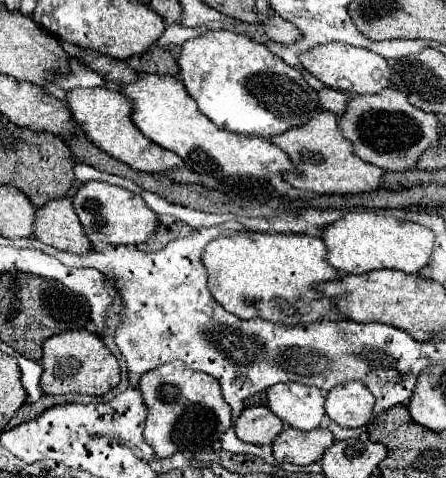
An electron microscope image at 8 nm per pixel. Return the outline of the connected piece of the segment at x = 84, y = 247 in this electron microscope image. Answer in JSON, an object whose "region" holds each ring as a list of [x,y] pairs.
{"region":[[[57,197],[47,201],[43,207],[37,207],[33,235],[41,243],[71,253],[87,253],[91,249],[91,243],[85,237],[79,217],[73,211],[71,197]]]}

